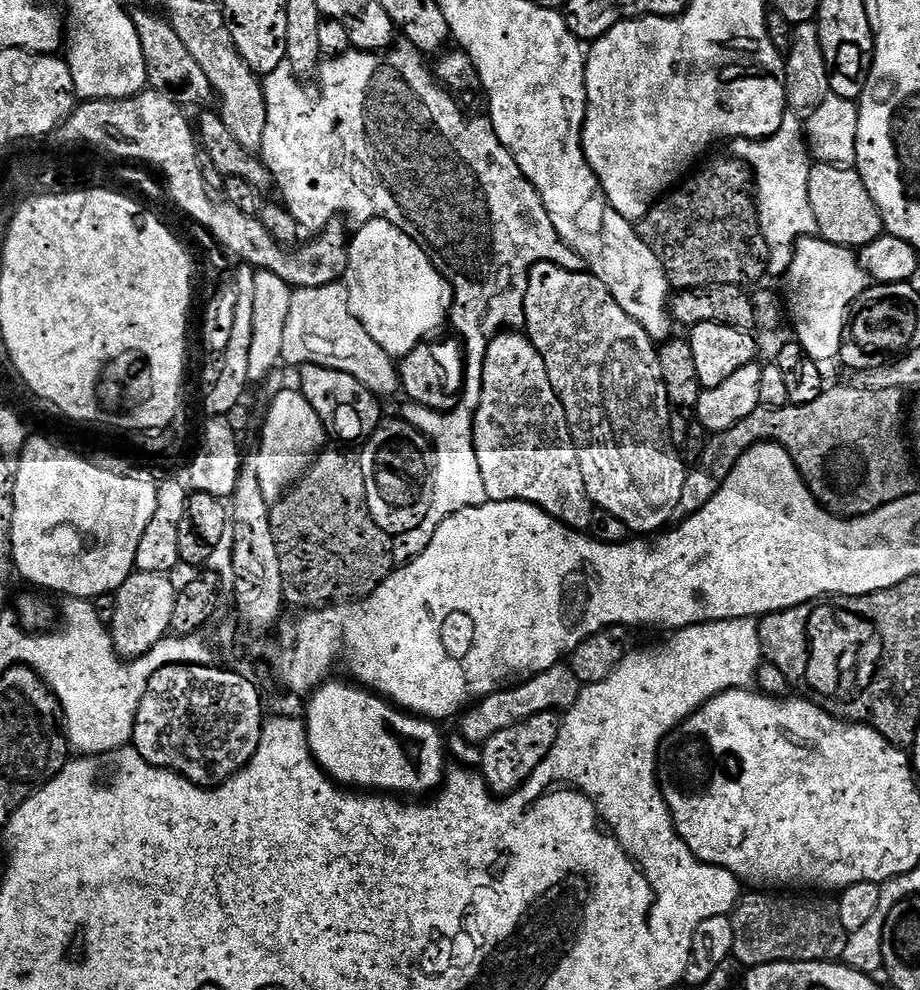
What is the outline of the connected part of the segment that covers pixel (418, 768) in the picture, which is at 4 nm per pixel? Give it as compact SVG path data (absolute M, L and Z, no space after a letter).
M334 680L311 693L306 715L308 745L326 775L352 790L375 790L400 798L424 798L435 793L446 775L439 727L397 708L364 686Z

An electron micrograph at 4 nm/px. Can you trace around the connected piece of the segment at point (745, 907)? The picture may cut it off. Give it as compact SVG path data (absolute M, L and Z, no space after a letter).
M752 890L741 895L740 903L732 909L730 919L734 926L732 956L741 965L781 964L782 962L836 962L848 945L849 932L842 926L840 906L835 899L827 900L824 894L780 894L771 896L768 890Z

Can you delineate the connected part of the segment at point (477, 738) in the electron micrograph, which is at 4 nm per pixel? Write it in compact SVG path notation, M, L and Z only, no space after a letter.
M558 663L542 674L531 676L515 686L491 692L483 700L477 700L459 717L460 732L470 743L482 746L491 736L498 734L498 730L506 730L506 726L514 726L534 714L571 708L580 696L581 687L574 670L567 663Z

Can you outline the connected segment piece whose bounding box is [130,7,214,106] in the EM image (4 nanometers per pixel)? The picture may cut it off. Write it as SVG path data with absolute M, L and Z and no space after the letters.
M133 7L130 15L134 30L138 30L138 42L142 42L142 54L146 58L148 88L181 106L204 104L208 99L213 99L214 93L205 71L202 66L198 66L198 62L194 62L194 58L190 58L190 50L182 46L182 38L174 34L167 19L163 15L155 16L144 8Z

